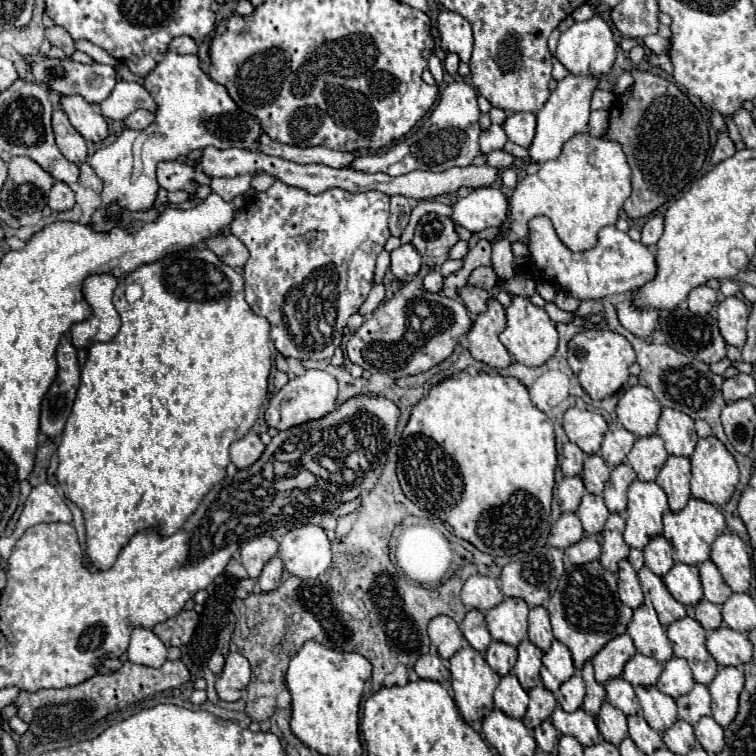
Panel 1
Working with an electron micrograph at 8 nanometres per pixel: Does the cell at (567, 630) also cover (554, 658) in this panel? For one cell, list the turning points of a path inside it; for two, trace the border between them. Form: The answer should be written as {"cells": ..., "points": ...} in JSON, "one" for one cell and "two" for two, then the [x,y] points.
{"cells":"two","points":[[554,640],[560,641],[561,643],[563,643],[563,645],[565,645],[565,647],[567,647],[567,649],[569,649],[577,673]]}

